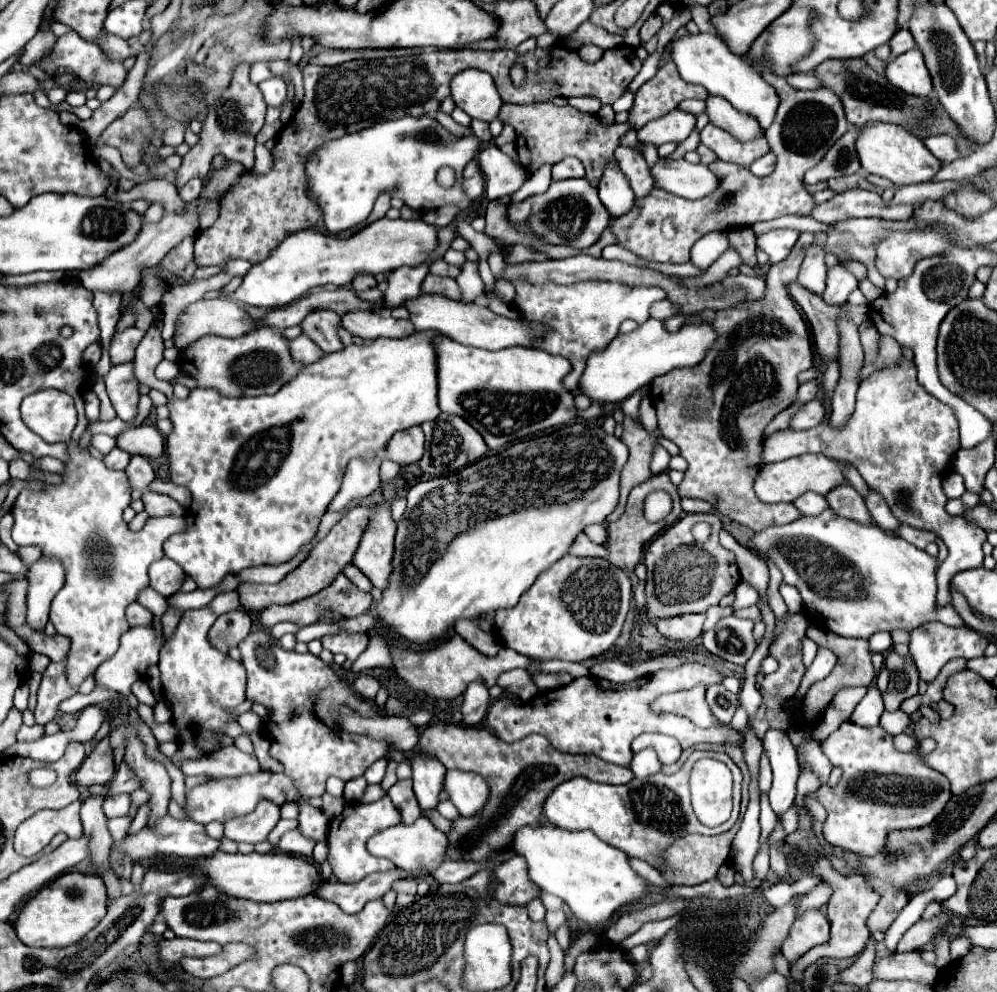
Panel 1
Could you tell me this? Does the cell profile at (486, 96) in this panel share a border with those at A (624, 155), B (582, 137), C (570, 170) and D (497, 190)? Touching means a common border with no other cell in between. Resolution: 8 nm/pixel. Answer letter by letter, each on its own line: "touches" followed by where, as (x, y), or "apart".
A: apart
B: touches (499, 109)
C: apart
D: apart

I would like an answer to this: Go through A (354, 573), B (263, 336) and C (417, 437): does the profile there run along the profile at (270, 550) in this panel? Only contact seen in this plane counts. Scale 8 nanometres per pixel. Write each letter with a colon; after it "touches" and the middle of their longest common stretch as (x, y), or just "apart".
A: apart
B: touches (249, 395)
C: touches (397, 432)

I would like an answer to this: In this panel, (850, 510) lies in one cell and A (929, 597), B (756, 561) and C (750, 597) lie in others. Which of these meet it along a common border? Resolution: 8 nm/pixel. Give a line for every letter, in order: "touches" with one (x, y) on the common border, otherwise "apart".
A: touches (849, 519)
B: apart
C: apart

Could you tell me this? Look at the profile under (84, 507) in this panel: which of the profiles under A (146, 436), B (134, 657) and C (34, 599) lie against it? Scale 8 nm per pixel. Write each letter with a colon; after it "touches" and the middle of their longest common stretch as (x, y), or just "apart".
A: apart
B: touches (115, 651)
C: touches (62, 584)

